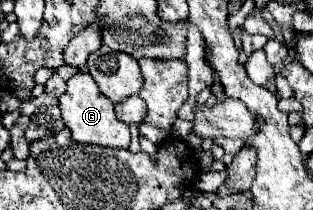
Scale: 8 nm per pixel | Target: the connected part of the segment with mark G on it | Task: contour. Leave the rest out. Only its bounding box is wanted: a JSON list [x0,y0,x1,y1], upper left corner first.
[60,74,130,148]

